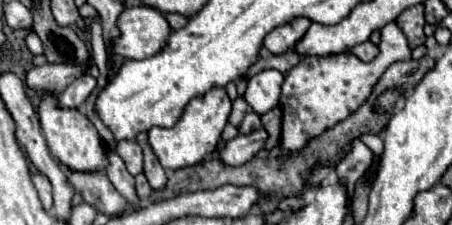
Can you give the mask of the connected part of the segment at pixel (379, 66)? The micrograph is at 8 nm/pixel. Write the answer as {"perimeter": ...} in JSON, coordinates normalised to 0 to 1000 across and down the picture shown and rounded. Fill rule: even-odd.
{"perimeter":[[[858,98],[854,116],[867,124],[850,124],[845,151],[854,151],[854,169],[845,169],[841,187],[841,240],[823,267],[823,276],[801,276],[792,267],[783,240],[739,240],[739,249],[677,249],[659,293],[650,293],[637,320],[637,347],[624,373],[624,436],[619,436],[619,480],[628,498],[624,516],[624,684],[646,684],[659,676],[664,658],[677,649],[677,631],[704,596],[712,596],[721,569],[735,569],[739,551],[757,542],[761,524],[770,524],[823,409],[827,373],[836,364],[836,347],[850,329],[850,311],[885,267],[907,267],[907,213],[903,213],[903,178],[894,160],[894,142],[881,124],[876,98]]]}

